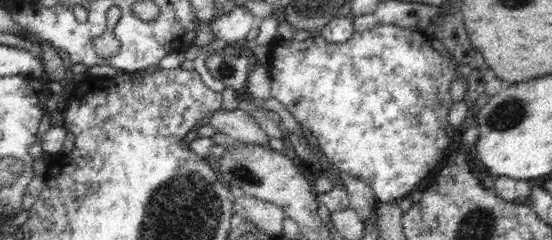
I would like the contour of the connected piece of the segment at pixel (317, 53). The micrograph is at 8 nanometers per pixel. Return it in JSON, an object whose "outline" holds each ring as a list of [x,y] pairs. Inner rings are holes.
{"outline":[[[381,22],[380,25],[374,25],[368,31],[362,31],[362,33],[355,31],[352,37],[349,37],[348,41],[344,41],[344,43],[330,43],[321,35],[311,35],[304,41],[280,38],[270,46],[267,68],[272,78],[271,97],[280,101],[302,128],[310,130],[318,140],[321,152],[331,163],[334,163],[342,171],[366,182],[375,191],[379,202],[398,202],[406,195],[419,190],[422,187],[422,181],[440,167],[440,163],[444,161],[442,153],[445,148],[450,147],[452,137],[456,132],[455,127],[448,123],[447,117],[453,104],[452,98],[450,98],[450,83],[454,76],[459,76],[458,65],[454,61],[450,61],[450,57],[441,55],[436,49],[432,49],[432,44],[424,32],[418,29],[404,29],[403,26],[392,25],[391,22]]]}

